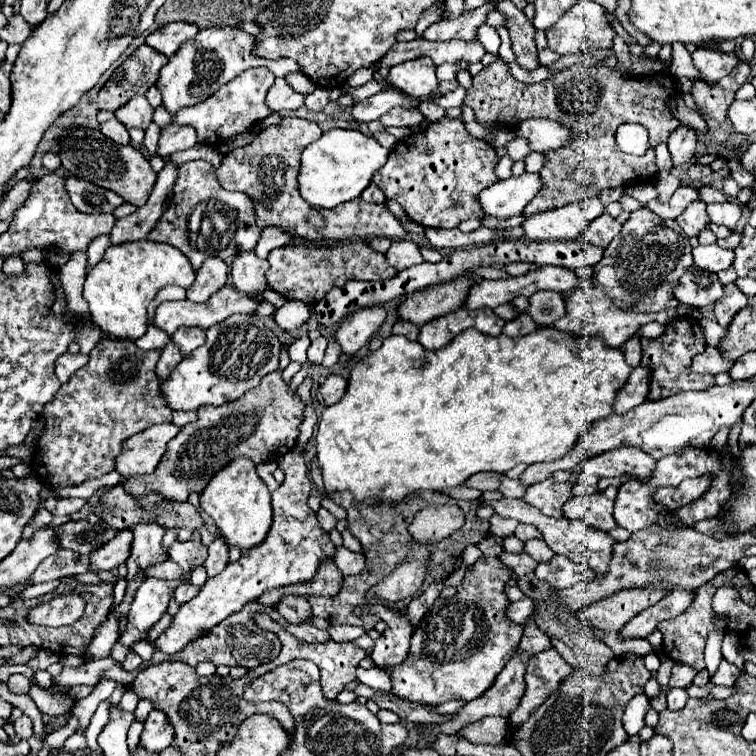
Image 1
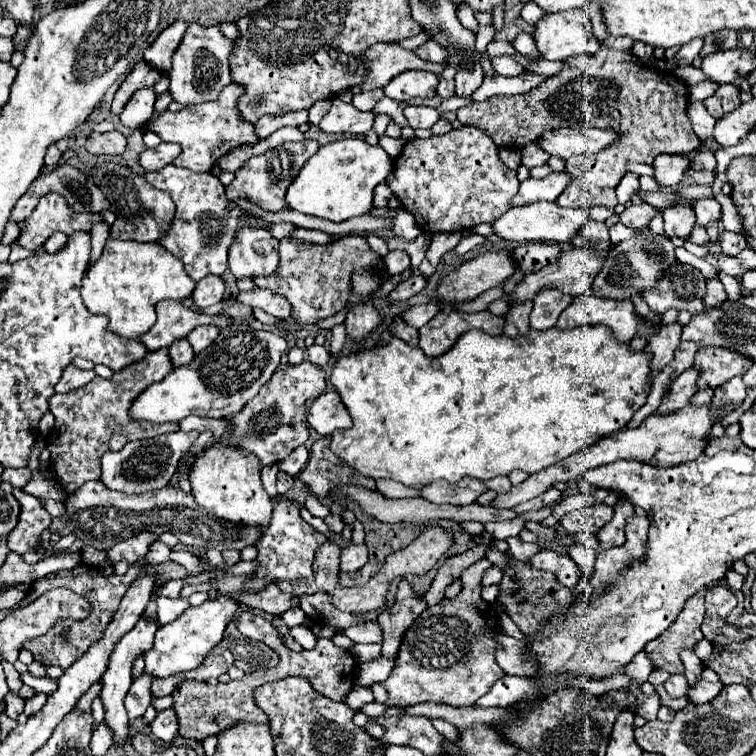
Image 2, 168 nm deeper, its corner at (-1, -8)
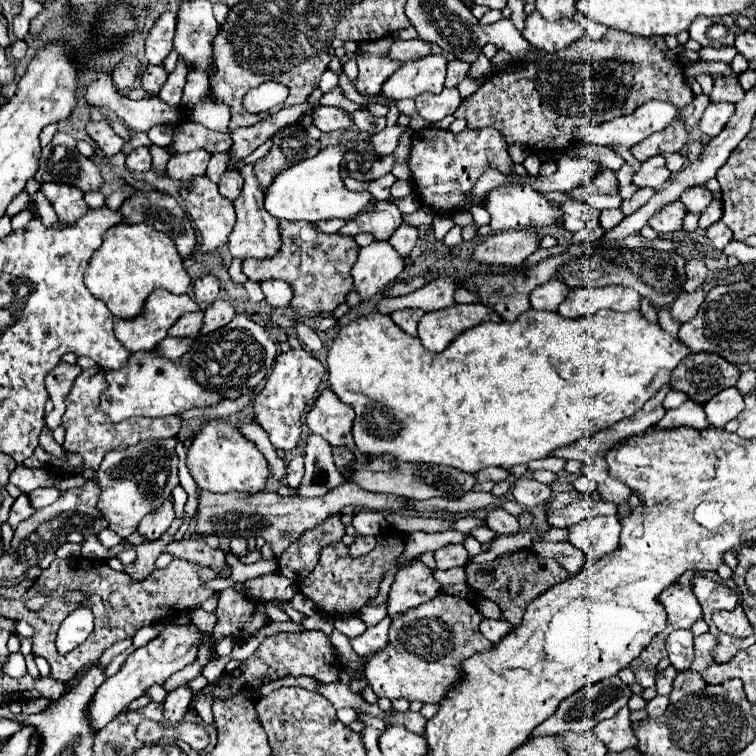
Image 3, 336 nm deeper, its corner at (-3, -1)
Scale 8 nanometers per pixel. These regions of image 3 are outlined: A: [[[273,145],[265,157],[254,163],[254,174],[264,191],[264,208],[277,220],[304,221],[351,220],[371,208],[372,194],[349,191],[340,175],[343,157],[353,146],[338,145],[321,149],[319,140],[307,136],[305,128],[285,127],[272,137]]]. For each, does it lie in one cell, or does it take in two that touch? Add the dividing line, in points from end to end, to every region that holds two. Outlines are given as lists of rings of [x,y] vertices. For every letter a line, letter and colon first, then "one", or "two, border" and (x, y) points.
A: two, border (321, 149), (311, 157), (283, 169), (263, 190)

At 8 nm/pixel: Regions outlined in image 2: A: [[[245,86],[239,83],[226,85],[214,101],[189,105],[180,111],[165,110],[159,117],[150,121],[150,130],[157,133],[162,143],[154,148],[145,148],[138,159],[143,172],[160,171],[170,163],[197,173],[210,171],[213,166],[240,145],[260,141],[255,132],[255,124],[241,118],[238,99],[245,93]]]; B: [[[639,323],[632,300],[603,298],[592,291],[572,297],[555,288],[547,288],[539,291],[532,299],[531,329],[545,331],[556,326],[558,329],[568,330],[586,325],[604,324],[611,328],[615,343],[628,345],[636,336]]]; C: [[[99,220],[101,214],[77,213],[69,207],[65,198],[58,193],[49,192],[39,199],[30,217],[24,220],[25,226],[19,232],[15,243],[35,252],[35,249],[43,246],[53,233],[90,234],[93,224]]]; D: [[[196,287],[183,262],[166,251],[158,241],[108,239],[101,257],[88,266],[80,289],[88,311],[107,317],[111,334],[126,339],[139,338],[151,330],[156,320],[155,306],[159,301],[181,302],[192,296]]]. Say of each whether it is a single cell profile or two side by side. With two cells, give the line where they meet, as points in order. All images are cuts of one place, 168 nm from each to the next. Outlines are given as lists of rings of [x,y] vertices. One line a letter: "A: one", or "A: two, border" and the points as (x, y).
A: two, border (162, 142), (176, 142), (181, 147), (181, 152), (175, 158), (175, 162)
B: two, border (572, 297), (556, 320), (556, 325)
C: one
D: one

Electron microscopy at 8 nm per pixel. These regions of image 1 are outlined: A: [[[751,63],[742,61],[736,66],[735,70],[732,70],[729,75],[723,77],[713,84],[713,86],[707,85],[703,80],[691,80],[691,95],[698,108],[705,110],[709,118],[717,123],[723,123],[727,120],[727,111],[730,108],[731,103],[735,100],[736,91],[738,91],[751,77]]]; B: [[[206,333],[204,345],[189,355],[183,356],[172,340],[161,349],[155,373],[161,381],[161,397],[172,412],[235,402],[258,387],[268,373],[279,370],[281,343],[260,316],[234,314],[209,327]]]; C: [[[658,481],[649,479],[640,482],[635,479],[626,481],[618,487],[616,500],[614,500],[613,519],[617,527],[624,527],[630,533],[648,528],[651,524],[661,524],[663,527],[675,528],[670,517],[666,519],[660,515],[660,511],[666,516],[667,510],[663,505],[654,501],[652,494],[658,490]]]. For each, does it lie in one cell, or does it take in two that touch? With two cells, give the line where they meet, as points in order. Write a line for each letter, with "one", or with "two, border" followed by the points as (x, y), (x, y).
A: one
B: two, border (183, 356), (167, 377), (161, 381)
C: one

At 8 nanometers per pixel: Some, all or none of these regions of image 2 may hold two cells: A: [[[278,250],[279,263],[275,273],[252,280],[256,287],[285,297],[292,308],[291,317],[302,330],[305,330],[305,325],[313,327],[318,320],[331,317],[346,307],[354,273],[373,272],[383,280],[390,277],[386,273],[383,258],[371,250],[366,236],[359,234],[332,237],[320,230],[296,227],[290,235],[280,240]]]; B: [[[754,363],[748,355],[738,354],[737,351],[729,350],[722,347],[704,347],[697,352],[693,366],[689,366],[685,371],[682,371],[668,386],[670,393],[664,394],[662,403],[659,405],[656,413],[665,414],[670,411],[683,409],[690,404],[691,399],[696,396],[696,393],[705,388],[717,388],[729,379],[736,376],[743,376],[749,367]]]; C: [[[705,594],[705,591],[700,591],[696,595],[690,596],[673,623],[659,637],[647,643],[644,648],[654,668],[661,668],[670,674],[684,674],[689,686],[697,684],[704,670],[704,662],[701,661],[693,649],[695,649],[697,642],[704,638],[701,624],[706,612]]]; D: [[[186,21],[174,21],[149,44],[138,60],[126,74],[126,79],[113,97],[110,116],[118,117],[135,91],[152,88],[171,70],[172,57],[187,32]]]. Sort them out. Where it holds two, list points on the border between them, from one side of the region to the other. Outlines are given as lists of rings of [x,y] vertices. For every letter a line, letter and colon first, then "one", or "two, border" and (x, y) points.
A: two, border (287, 237), (318, 244), (325, 244), (333, 237)
B: two, border (693, 366), (700, 372), (700, 377), (697, 380), (699, 390)
C: two, border (692, 650), (685, 647), (679, 653), (684, 673)
D: two, border (143, 60), (156, 67), (164, 75)

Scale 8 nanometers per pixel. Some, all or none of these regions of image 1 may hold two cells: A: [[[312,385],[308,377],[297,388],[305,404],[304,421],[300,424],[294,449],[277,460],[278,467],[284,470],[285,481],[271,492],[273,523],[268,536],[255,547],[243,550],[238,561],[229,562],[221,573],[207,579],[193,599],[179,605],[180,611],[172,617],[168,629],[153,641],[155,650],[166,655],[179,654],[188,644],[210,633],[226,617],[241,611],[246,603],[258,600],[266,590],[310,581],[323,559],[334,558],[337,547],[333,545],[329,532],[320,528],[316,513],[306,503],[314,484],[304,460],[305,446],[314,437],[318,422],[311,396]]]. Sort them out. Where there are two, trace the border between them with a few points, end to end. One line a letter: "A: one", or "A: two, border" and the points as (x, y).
A: one

